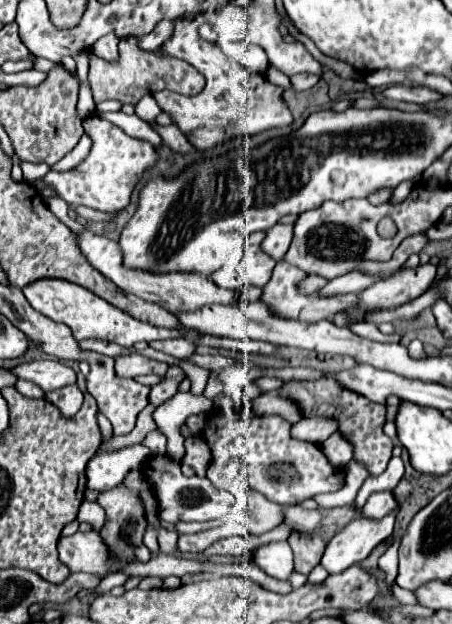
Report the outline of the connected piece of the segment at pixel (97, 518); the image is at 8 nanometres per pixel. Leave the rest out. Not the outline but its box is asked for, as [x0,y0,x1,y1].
[77,501,105,531]

